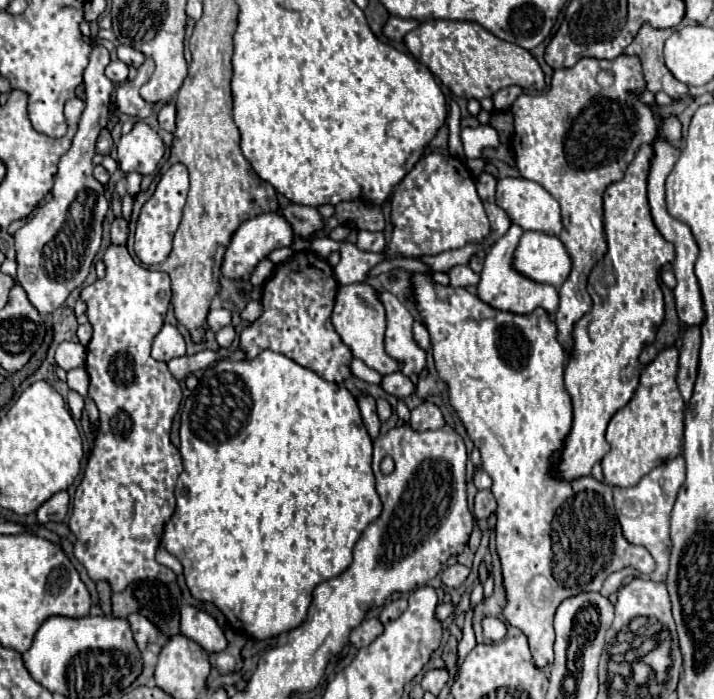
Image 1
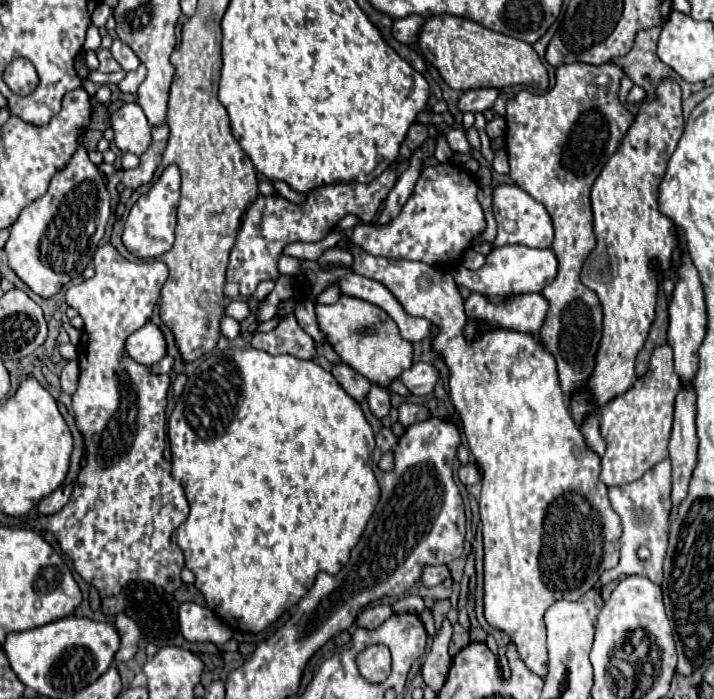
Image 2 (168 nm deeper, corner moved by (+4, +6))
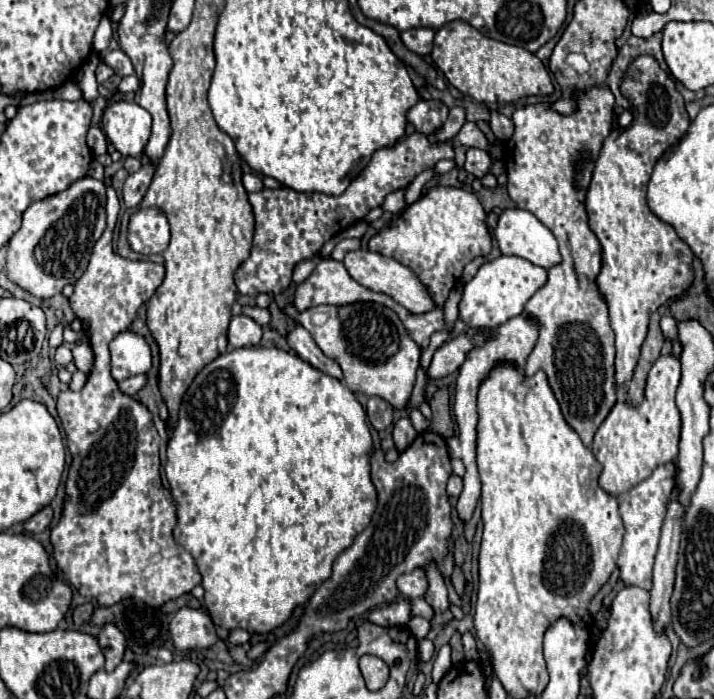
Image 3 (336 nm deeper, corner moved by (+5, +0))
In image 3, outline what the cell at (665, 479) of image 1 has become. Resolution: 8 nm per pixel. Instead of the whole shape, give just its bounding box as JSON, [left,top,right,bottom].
[616,463,674,591]

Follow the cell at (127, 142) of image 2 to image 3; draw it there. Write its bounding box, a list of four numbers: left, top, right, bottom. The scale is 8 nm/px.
[102,103,150,157]

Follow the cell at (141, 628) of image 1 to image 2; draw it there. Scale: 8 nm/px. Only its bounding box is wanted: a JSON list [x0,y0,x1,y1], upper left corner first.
[115,613,141,661]

